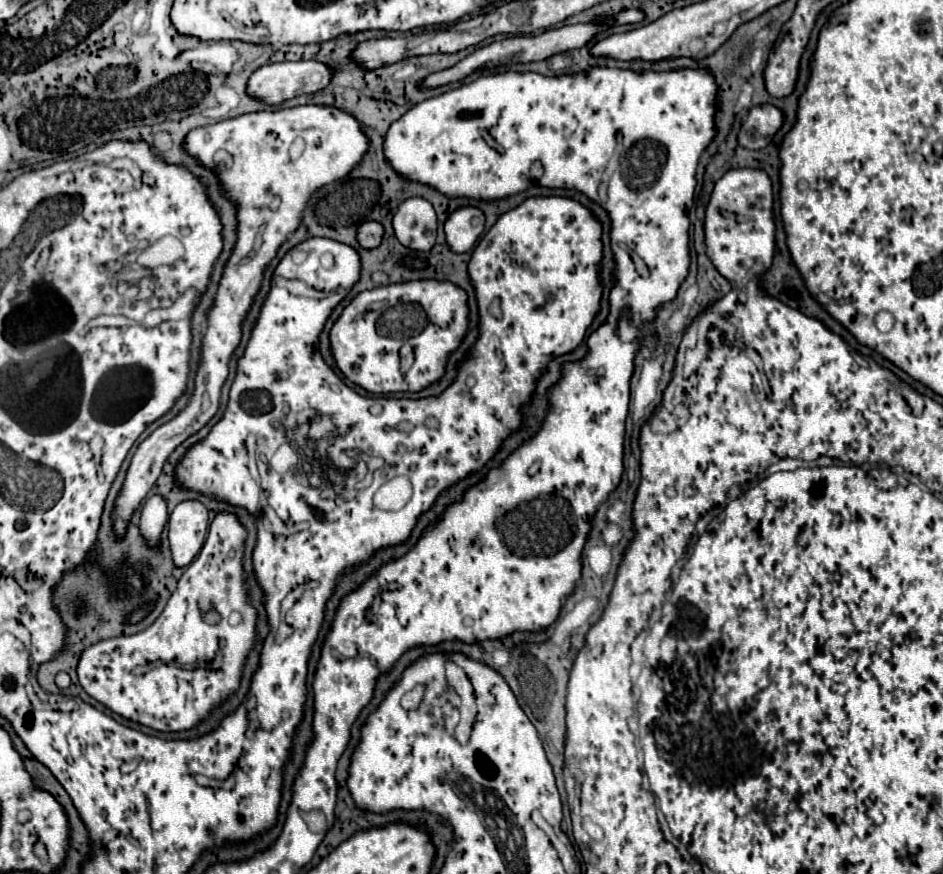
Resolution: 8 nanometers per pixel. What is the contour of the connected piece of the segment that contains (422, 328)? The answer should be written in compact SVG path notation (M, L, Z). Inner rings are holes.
M409 281L409 283L395 283L387 287L377 287L371 291L361 291L353 297L353 301L341 311L337 321L329 331L331 353L341 369L341 373L355 385L367 389L369 393L397 393L397 391L421 391L433 381L441 379L445 371L445 361L451 351L455 351L461 339L467 333L467 293L449 281ZM403 345L411 345L413 349L413 365L403 371L399 351Z

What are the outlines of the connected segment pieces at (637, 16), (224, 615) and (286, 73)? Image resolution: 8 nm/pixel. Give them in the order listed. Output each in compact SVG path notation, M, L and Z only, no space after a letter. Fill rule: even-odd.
M625 9L615 17L615 21L617 21L617 25L621 25L621 23L639 23L639 21L643 21L643 17L645 15L639 9Z
M217 515L201 553L195 557L195 563L185 569L175 593L155 623L135 635L97 641L81 653L77 677L83 691L117 715L157 731L191 729L205 719L215 705L235 693L241 683L245 657L255 643L257 621L257 611L247 603L247 587L243 581L241 559L245 535L235 515ZM231 613L241 615L237 625L229 623ZM223 639L221 667L195 667L211 663Z
M283 61L283 63L271 63L271 65L263 65L259 67L247 81L247 95L251 95L253 99L259 99L267 105L279 105L287 99L293 99L297 95L303 93L317 93L323 87L329 85L333 77L333 71L319 63L319 61Z

